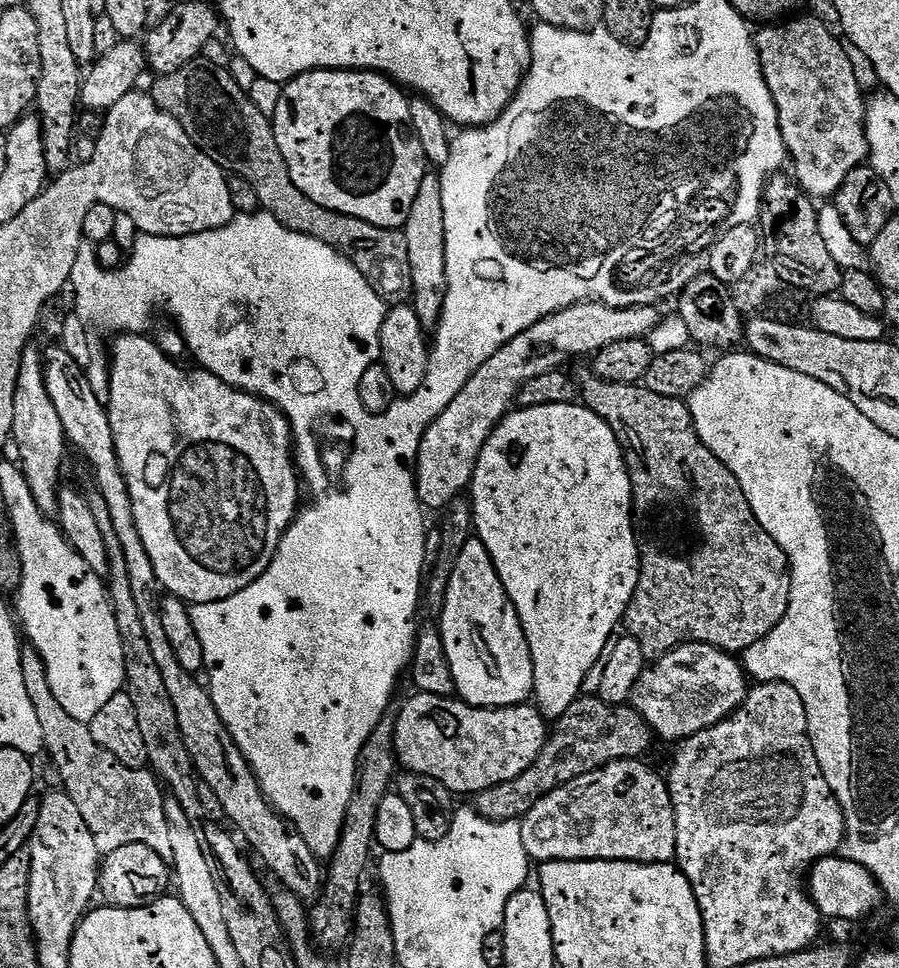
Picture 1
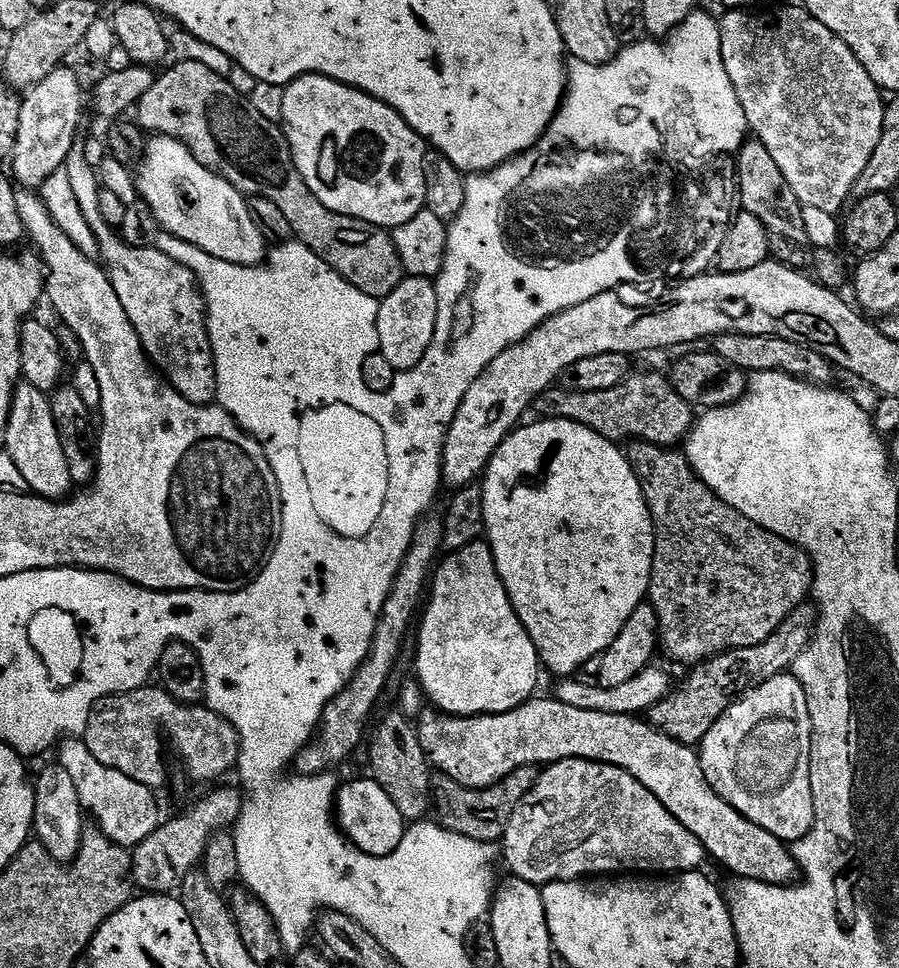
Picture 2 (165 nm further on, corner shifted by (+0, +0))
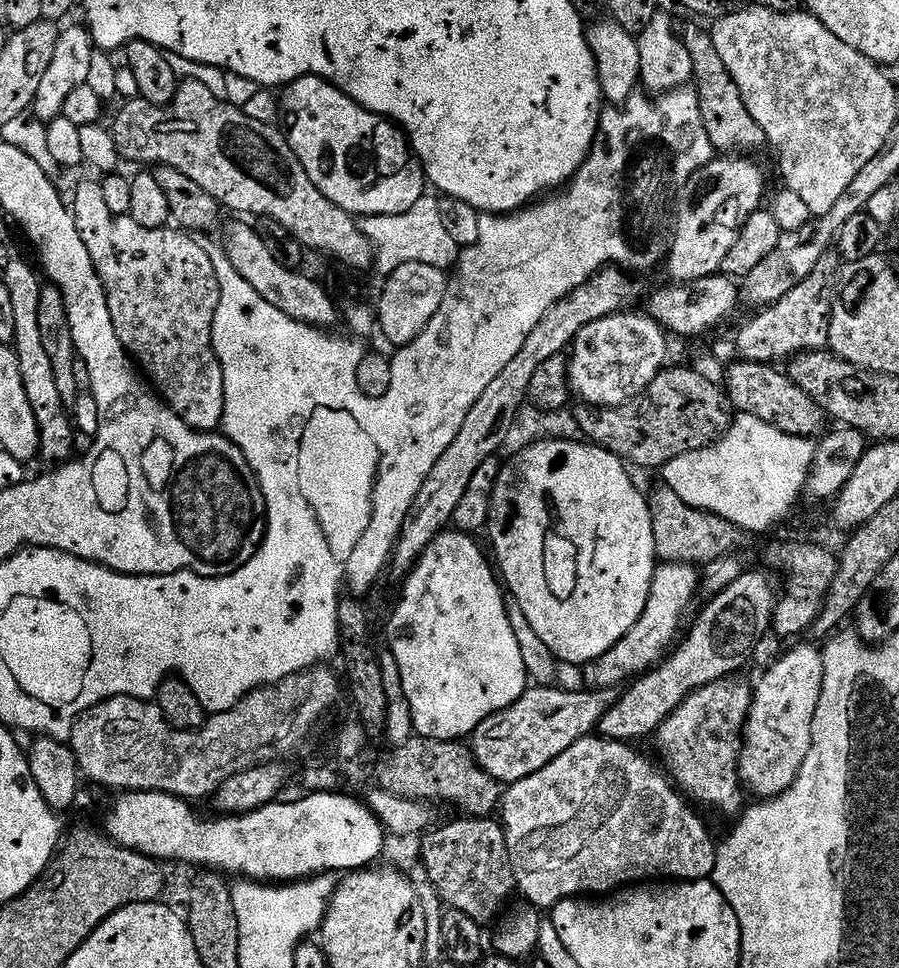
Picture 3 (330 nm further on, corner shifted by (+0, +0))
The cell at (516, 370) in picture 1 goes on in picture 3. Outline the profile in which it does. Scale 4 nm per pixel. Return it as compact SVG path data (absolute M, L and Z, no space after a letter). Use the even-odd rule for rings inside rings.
M723 274L707 276L693 284L671 287L654 293L648 300L646 312L673 337L700 336L703 332L718 327L723 320L731 318L736 303L739 305L742 300L737 281Z

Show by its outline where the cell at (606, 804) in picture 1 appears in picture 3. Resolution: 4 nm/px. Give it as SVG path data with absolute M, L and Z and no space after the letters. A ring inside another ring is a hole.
M599 735L583 736L566 754L562 754L550 766L538 770L538 774L530 774L530 778L519 780L511 785L502 796L502 823L508 849L512 855L512 865L516 868L516 883L519 895L529 900L536 910L551 910L564 900L584 898L589 894L612 894L629 886L640 886L645 882L683 882L686 880L709 879L716 865L716 844L708 833L708 828L696 817L693 805L674 787L673 781L660 772L640 752L635 752L633 745L618 740L605 740Z

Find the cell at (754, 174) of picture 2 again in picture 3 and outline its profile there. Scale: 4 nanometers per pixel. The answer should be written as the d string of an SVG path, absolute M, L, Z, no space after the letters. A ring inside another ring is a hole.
M700 28L683 29L682 39L687 45L694 62L694 86L700 97L700 109L706 126L706 134L710 134L713 149L720 150L727 144L741 148L741 153L756 154L760 147L768 144L766 134L758 122L746 110L746 102L742 102L742 94L738 94L738 86L734 86L734 78L730 78L730 70L726 70L726 62L722 62L718 50L712 41L711 31Z

